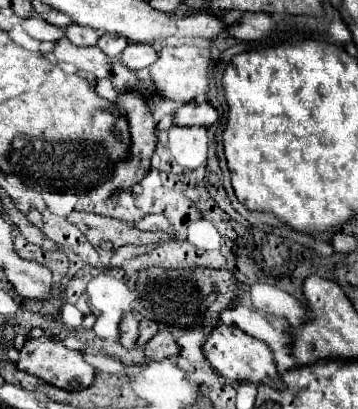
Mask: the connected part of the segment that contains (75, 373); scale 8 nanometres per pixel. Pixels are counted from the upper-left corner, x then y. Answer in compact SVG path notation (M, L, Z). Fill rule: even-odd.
M40 336L40 338L30 338L26 340L24 348L20 350L20 360L18 360L18 368L22 372L28 372L52 386L58 386L62 390L84 390L88 386L92 386L96 370L84 360L84 356L80 352L68 350L60 340L56 338L48 338L48 336Z

